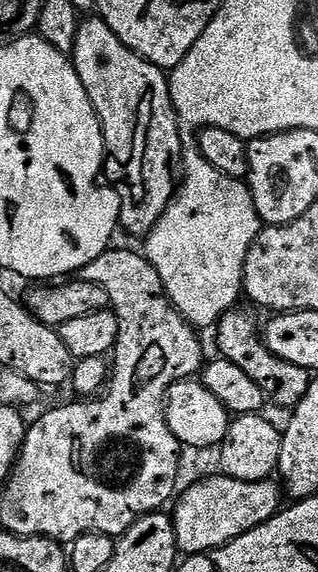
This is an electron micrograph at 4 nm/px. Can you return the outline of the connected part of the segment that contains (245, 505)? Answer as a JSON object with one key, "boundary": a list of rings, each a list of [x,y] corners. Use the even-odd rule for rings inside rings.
{"boundary":[[[218,477],[193,483],[174,503],[175,545],[182,553],[184,550],[184,555],[204,554],[221,548],[274,518],[284,505],[285,494],[278,481],[246,482]]]}

